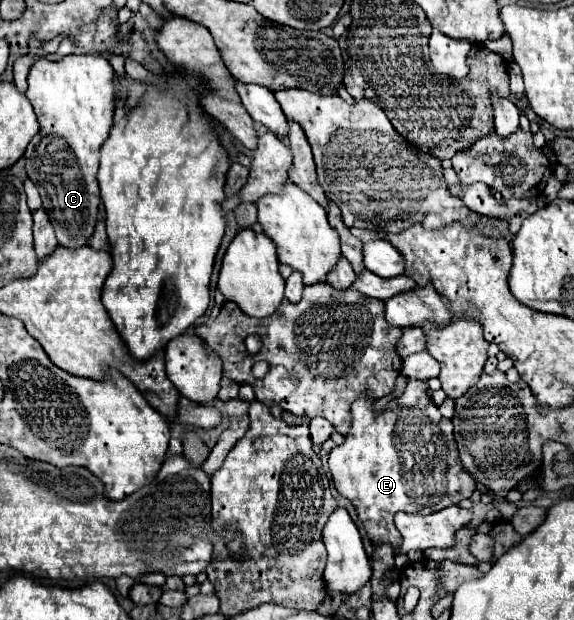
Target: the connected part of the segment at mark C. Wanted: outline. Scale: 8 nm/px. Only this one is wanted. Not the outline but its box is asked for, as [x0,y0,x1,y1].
[24,55,114,249]

